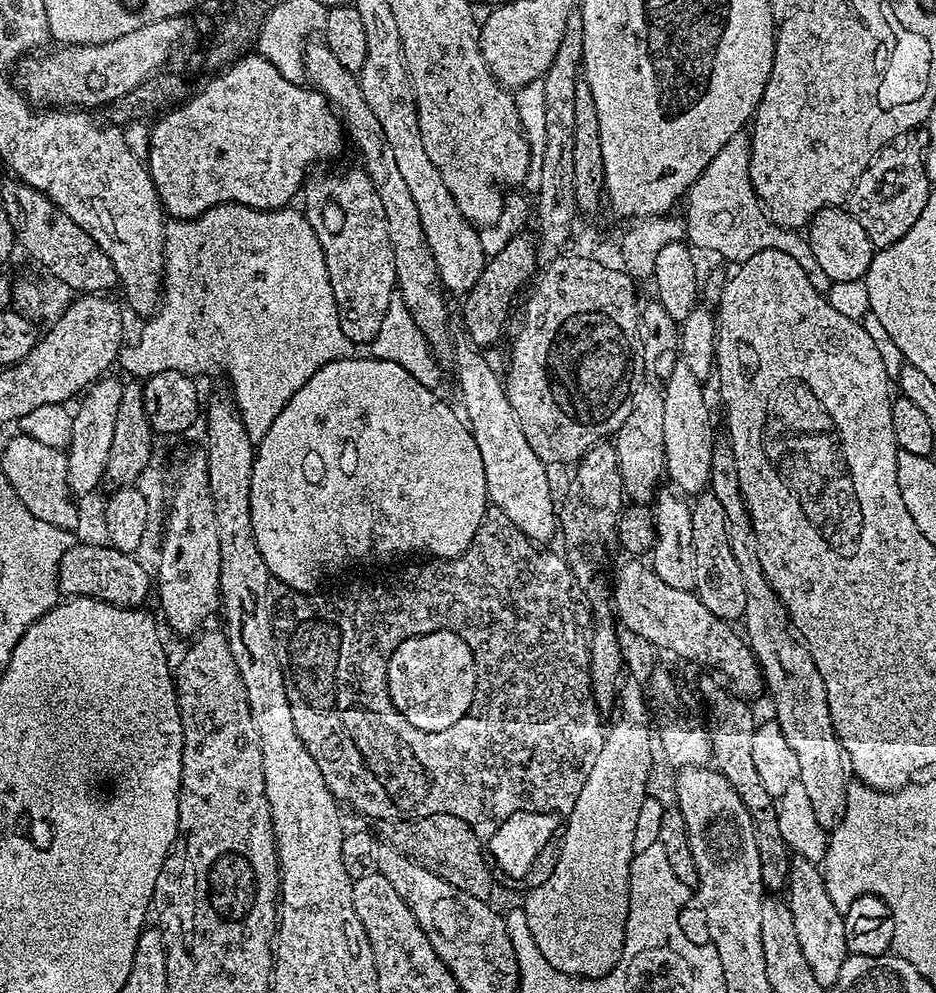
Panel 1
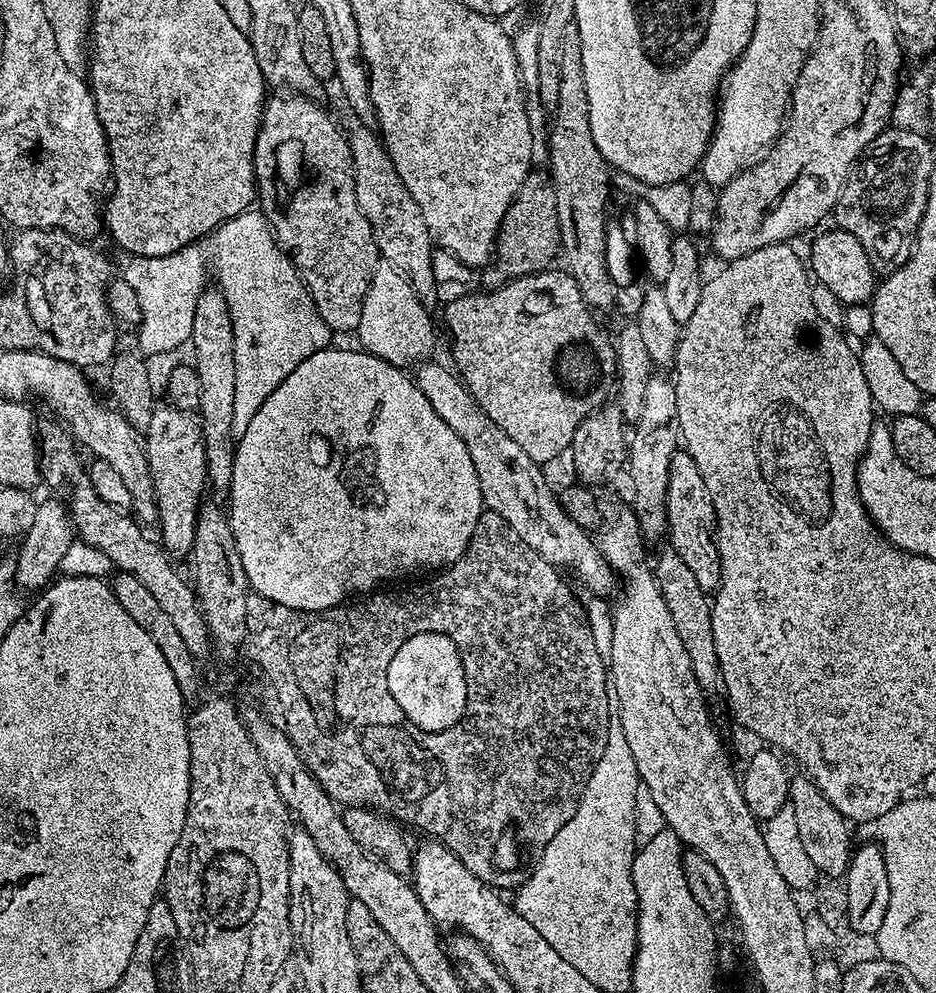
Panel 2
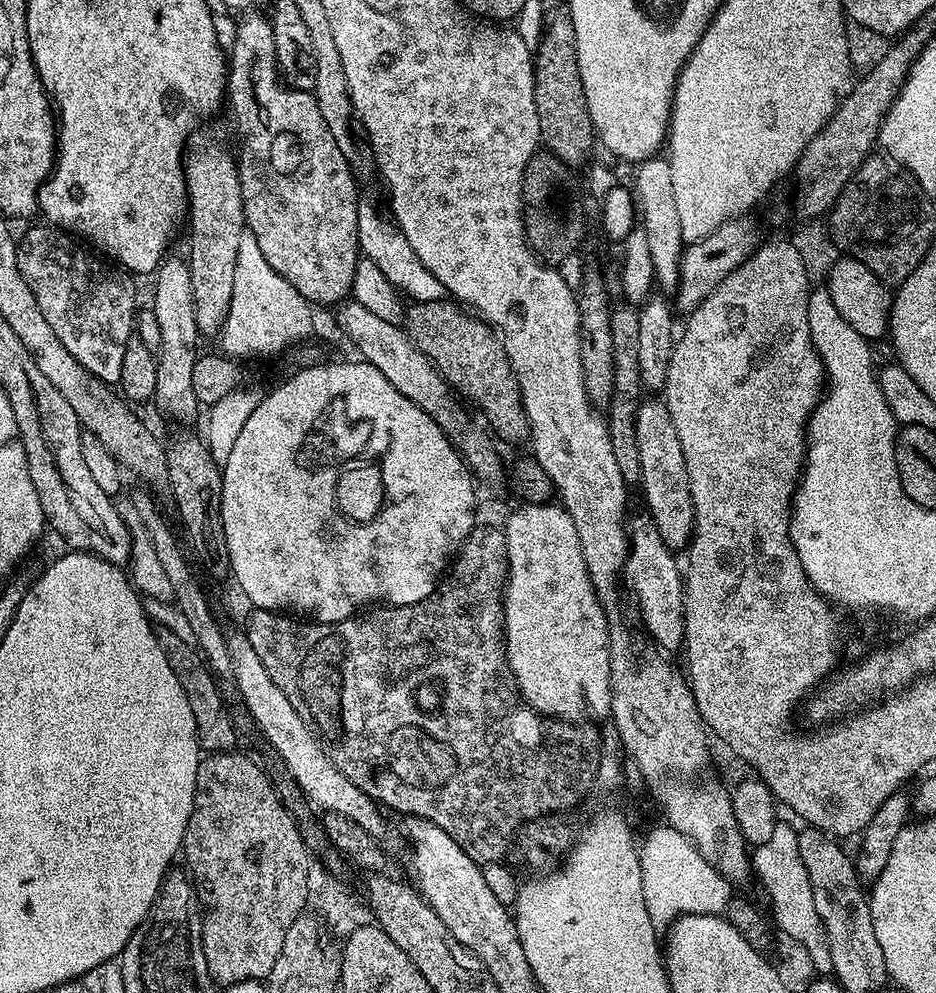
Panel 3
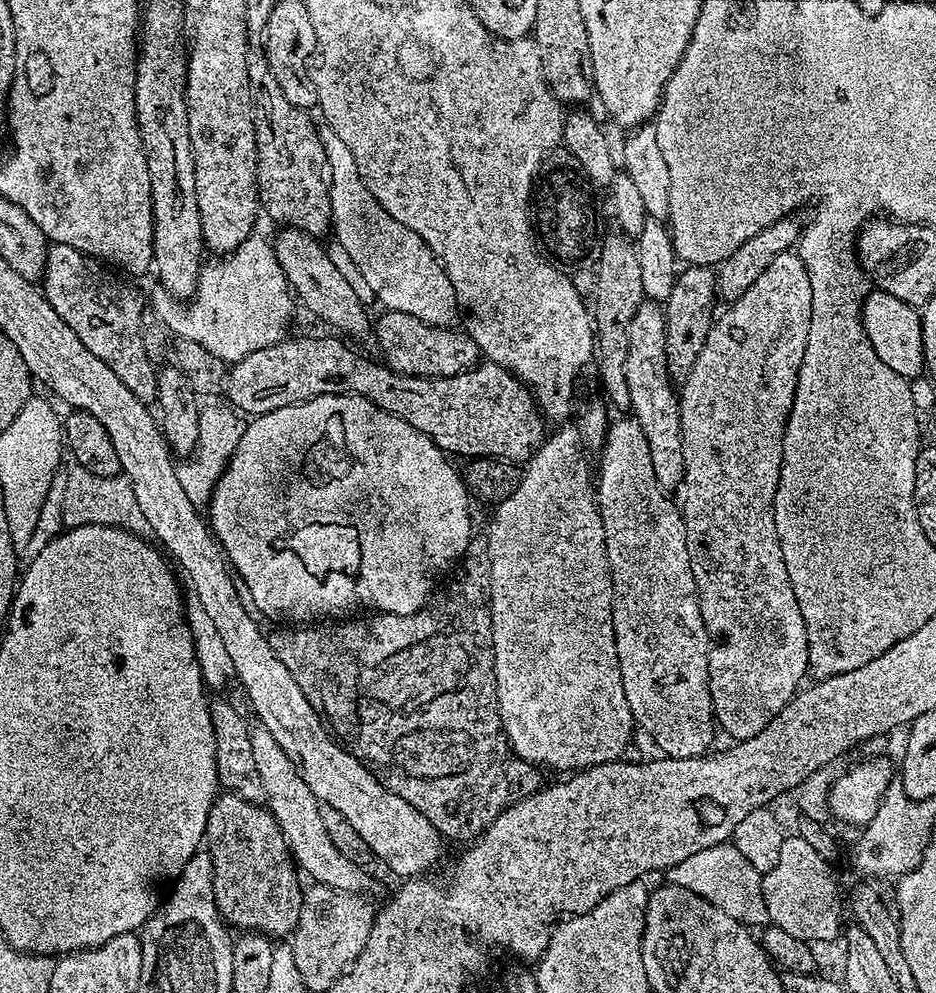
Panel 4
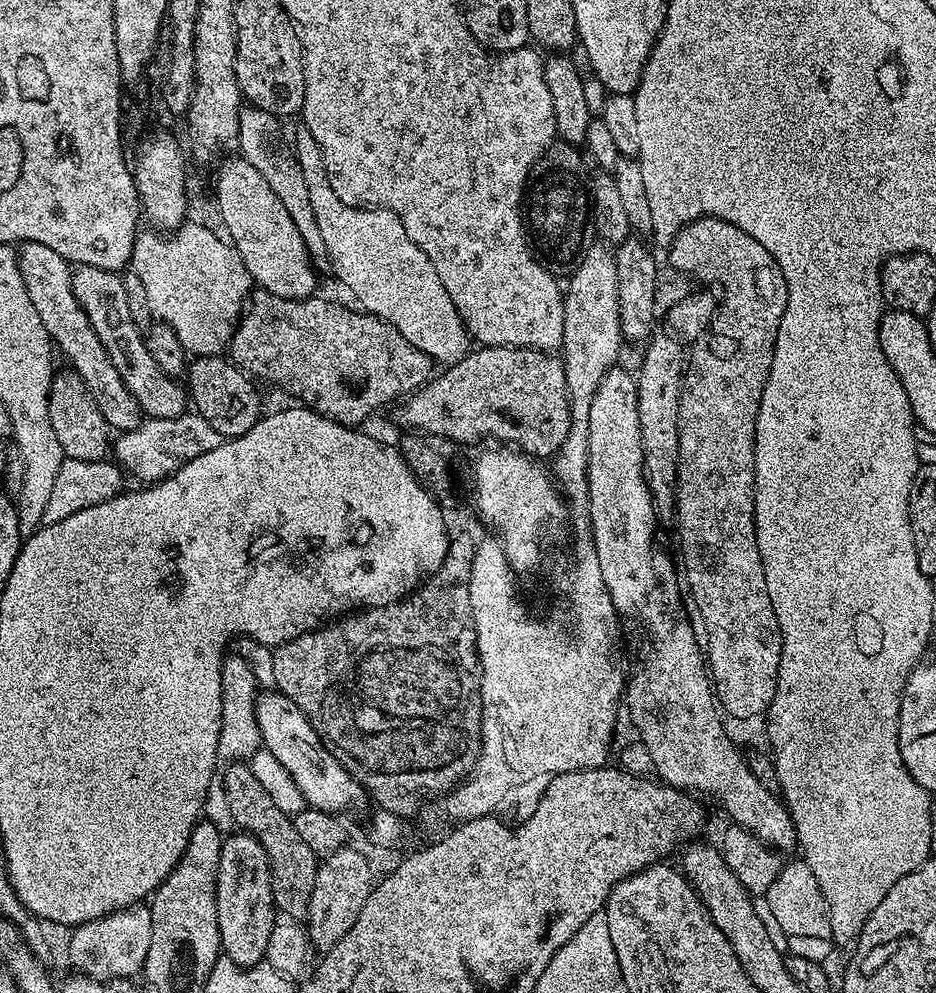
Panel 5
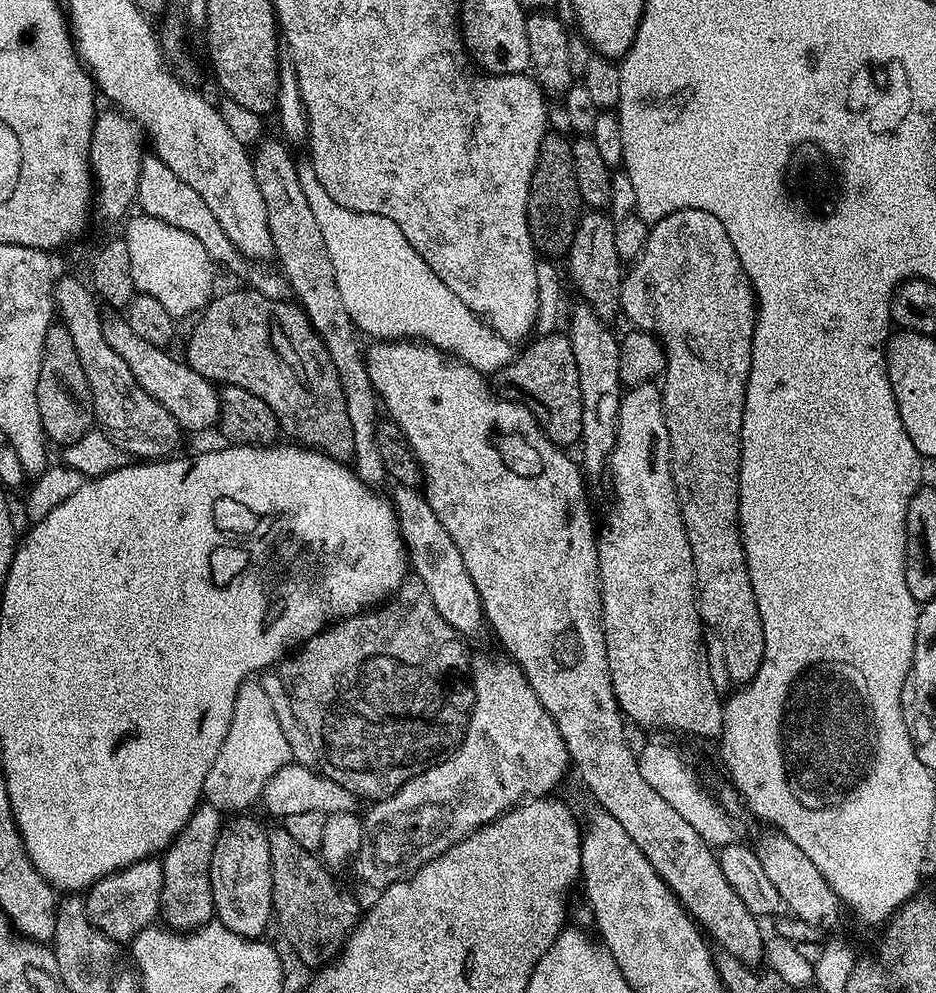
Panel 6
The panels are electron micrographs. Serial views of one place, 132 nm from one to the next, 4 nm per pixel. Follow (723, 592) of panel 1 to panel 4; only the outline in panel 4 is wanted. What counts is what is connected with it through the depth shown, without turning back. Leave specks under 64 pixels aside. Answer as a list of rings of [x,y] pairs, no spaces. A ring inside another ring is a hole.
[[[647,298],[641,301],[634,310],[634,318],[630,318],[628,333],[630,346],[626,346],[626,386],[630,389],[630,412],[636,417],[638,426],[642,426],[642,434],[646,434],[650,462],[654,462],[654,478],[658,478],[665,490],[679,489],[684,479],[680,402],[677,389],[670,383],[668,375],[664,314],[657,301]]]

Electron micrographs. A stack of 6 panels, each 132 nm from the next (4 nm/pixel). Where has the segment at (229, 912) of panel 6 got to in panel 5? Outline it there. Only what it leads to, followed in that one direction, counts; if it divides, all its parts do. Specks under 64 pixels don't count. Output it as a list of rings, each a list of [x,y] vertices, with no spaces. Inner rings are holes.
[[[237,831],[236,836],[232,835],[223,837],[216,879],[220,946],[223,955],[240,968],[254,968],[265,959],[278,909],[272,897],[272,875],[266,850],[246,832]]]

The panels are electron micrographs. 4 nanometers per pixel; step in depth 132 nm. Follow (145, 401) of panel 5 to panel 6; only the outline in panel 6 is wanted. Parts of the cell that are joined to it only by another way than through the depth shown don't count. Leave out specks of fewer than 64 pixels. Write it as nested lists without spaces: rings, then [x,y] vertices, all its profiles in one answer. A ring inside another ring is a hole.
[[[112,314],[112,317],[104,320],[106,343],[114,349],[114,354],[122,358],[122,362],[126,362],[126,366],[130,366],[130,374],[134,374],[138,386],[142,386],[150,398],[166,406],[166,410],[170,410],[185,433],[215,429],[220,418],[220,393],[217,385],[202,378],[202,374],[195,372],[183,359],[175,360],[171,351],[138,338],[138,334],[130,330],[127,319],[120,317],[119,320],[116,316],[119,315]]]

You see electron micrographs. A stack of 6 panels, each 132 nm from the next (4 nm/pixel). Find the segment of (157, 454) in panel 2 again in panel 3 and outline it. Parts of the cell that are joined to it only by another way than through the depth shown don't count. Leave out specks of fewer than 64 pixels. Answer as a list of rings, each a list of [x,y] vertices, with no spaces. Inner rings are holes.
[[[169,255],[161,260],[159,268],[154,273],[156,279],[156,289],[152,292],[152,303],[150,309],[158,320],[158,327],[161,330],[161,344],[158,349],[158,386],[154,397],[154,404],[157,404],[166,415],[172,420],[177,420],[177,425],[192,426],[196,420],[196,415],[201,415],[202,406],[194,394],[194,362],[198,355],[196,343],[202,340],[198,330],[198,322],[194,314],[194,285],[190,282],[190,270],[187,259]]]

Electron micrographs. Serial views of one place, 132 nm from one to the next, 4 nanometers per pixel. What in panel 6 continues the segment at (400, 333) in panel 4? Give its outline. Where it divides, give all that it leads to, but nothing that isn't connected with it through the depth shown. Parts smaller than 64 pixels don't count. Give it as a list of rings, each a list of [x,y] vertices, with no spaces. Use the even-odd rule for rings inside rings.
[[[251,290],[244,292],[224,292],[209,300],[208,307],[199,313],[196,325],[188,336],[188,356],[186,362],[202,378],[211,380],[217,386],[242,386],[242,390],[250,390],[250,394],[258,394],[266,406],[276,415],[279,431],[293,436],[297,445],[306,448],[315,448],[317,452],[325,452],[335,460],[344,460],[351,457],[354,452],[354,431],[351,429],[350,418],[347,417],[347,402],[341,395],[338,383],[330,384],[324,388],[288,388],[288,328],[296,328],[296,332],[308,332],[311,328],[303,308],[287,300],[271,300],[262,294]],[[268,316],[280,316],[276,324],[276,340],[268,340]]]

